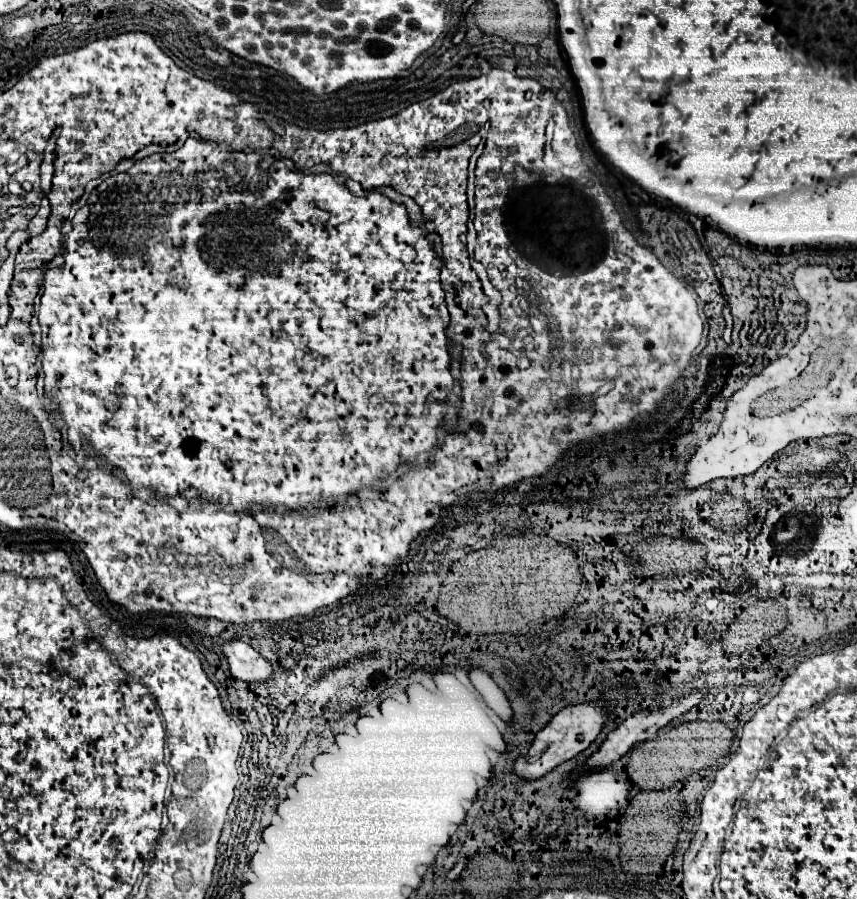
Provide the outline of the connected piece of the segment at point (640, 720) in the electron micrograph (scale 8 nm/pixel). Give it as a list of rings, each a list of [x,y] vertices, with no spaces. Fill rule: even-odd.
[[[693,691],[685,697],[681,697],[679,701],[667,705],[667,707],[659,707],[659,711],[649,711],[649,713],[637,713],[629,719],[625,719],[615,731],[609,733],[609,737],[605,739],[605,743],[599,747],[597,753],[593,753],[587,759],[587,765],[593,769],[599,767],[607,767],[611,763],[615,763],[619,757],[623,757],[635,743],[643,743],[647,739],[653,739],[653,735],[669,725],[673,719],[681,717],[683,713],[691,711],[693,707],[697,707],[703,699],[701,691]]]

